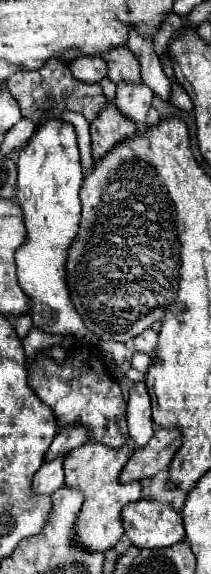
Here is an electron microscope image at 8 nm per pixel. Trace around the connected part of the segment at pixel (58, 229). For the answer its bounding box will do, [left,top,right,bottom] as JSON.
[16,119,94,343]

